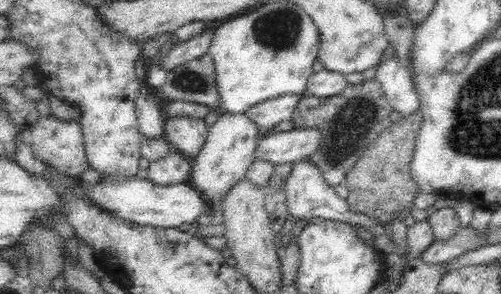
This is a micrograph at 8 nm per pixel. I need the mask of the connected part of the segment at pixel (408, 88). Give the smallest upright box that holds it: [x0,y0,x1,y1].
[376,57,419,117]

